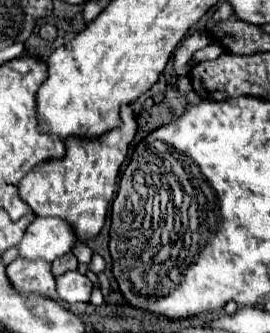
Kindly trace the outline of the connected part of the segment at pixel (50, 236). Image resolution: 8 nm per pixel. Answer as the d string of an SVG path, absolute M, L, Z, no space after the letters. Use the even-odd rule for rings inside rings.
M36 217L18 249L26 259L54 261L56 257L70 253L76 241L76 233L68 221L62 221L58 217Z

